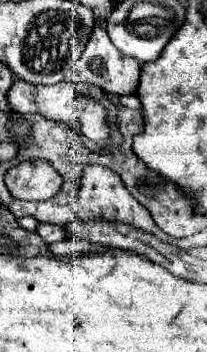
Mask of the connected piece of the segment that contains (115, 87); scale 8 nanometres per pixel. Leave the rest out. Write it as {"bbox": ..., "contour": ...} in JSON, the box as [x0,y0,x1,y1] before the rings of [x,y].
{"bbox":[74,27,140,95],"contour":[[[96,27],[92,31],[92,41],[88,41],[86,49],[84,49],[84,57],[80,61],[76,61],[76,79],[74,81],[86,81],[92,85],[102,87],[106,93],[112,95],[128,95],[128,93],[136,93],[138,83],[140,83],[140,61],[136,61],[134,57],[126,57],[122,55],[110,41],[108,33],[102,27]]]}

